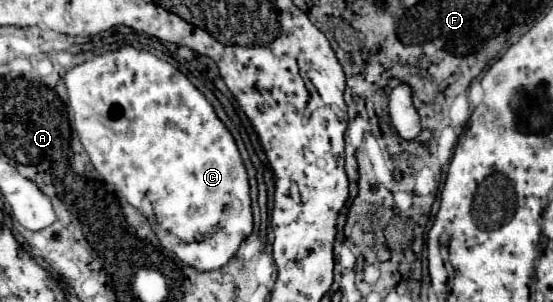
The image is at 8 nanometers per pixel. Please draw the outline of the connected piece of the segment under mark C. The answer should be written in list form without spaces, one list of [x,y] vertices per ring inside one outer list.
[[[123,46],[113,52],[99,54],[99,56],[93,56],[91,60],[85,60],[83,64],[67,70],[63,76],[63,82],[65,82],[67,94],[69,94],[69,104],[75,112],[75,130],[79,134],[79,140],[81,140],[91,164],[103,176],[103,180],[107,180],[107,184],[117,186],[117,190],[125,196],[125,200],[131,206],[135,206],[143,216],[147,216],[147,220],[153,226],[153,232],[159,236],[159,242],[163,244],[163,248],[177,254],[181,262],[185,262],[187,266],[191,266],[199,272],[211,272],[211,270],[223,268],[235,256],[241,242],[253,232],[253,212],[251,212],[251,196],[249,196],[251,188],[249,188],[249,176],[247,176],[243,158],[239,154],[239,148],[235,144],[235,138],[231,136],[227,126],[217,118],[211,102],[203,96],[203,92],[199,92],[191,84],[191,80],[185,74],[181,74],[175,66],[171,66],[169,62],[159,60],[151,52],[135,48],[135,46]]]

